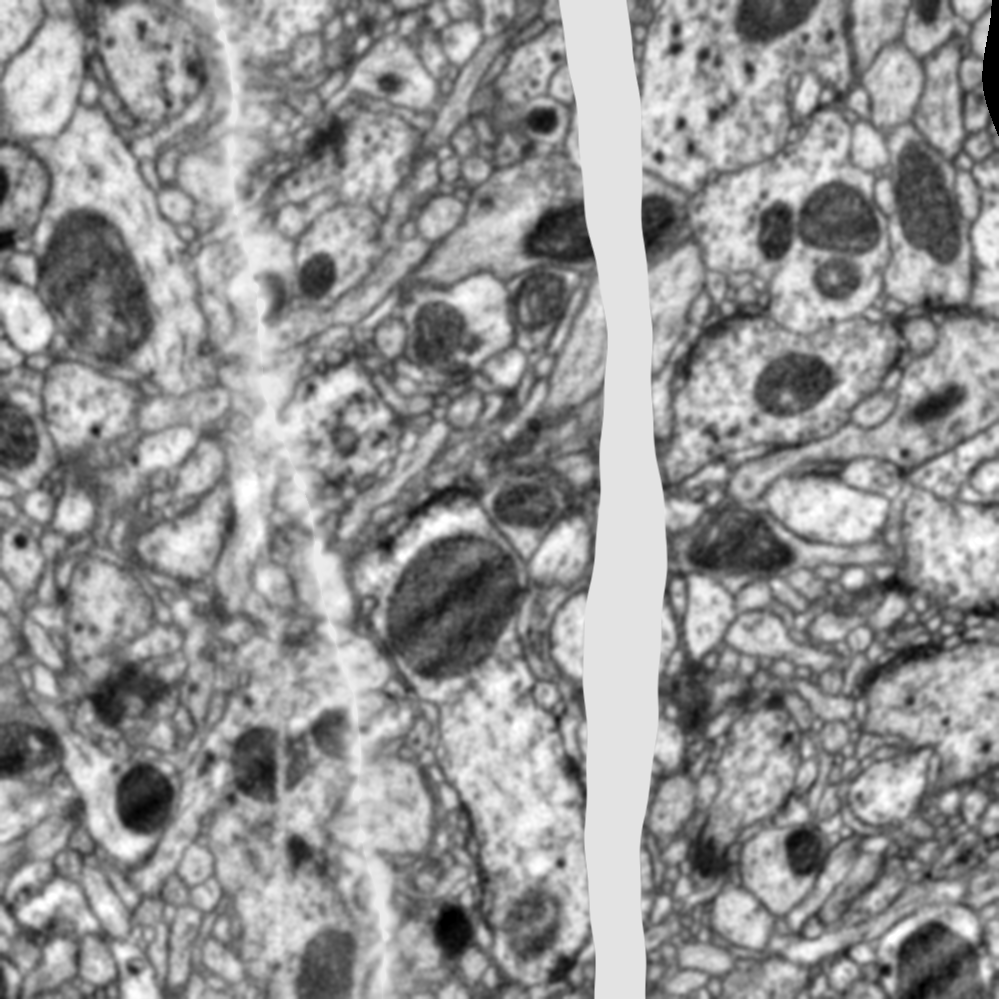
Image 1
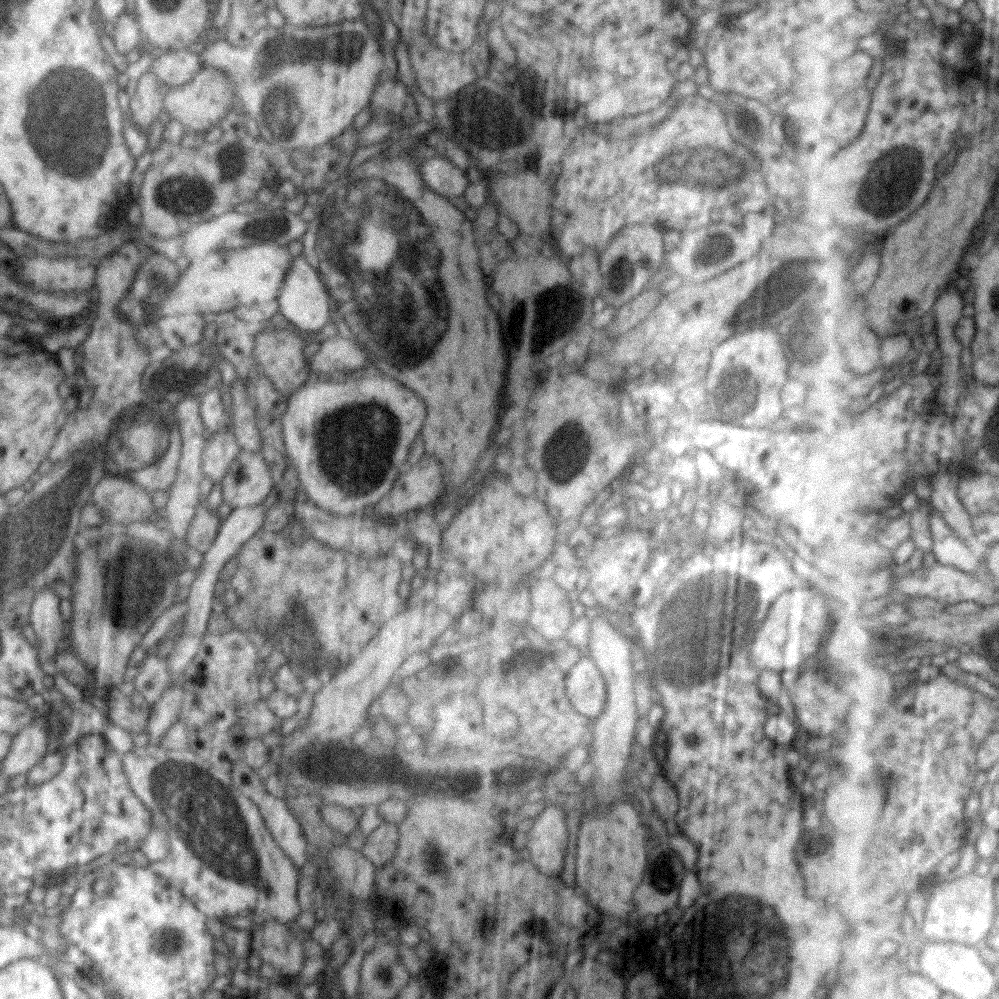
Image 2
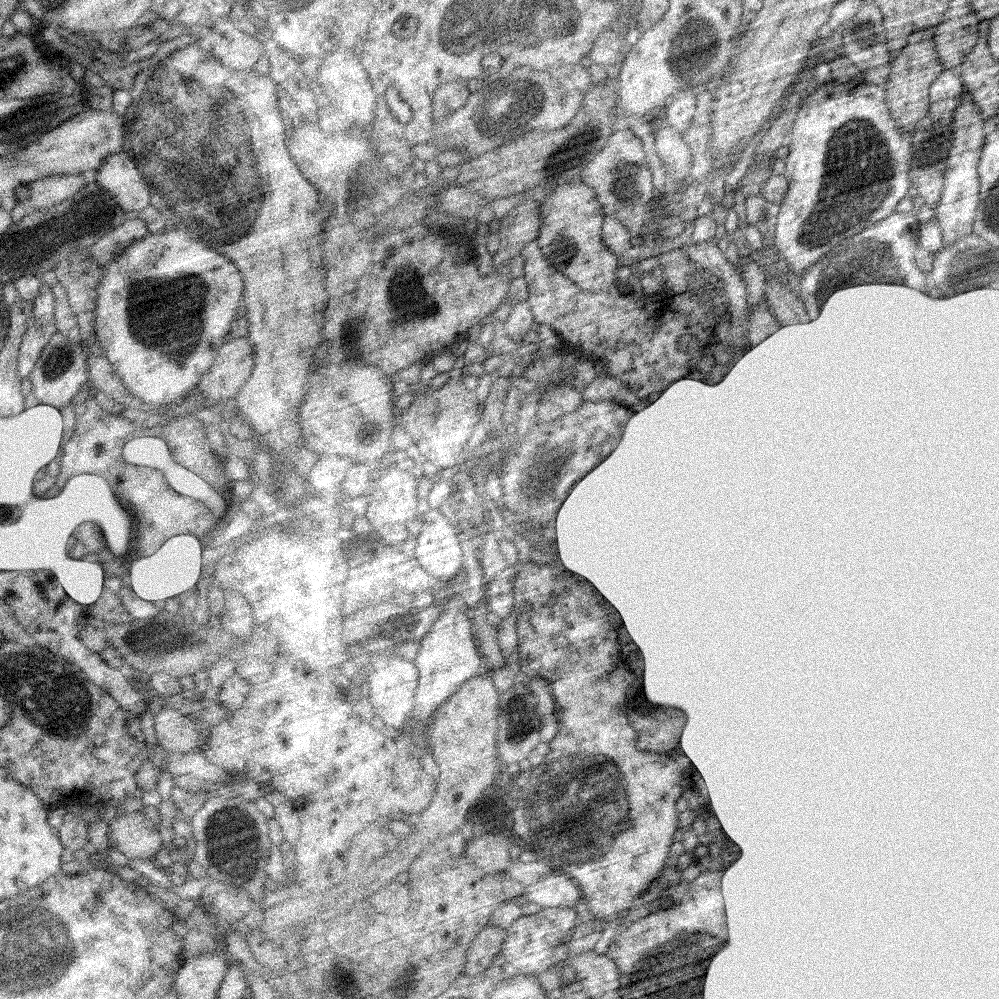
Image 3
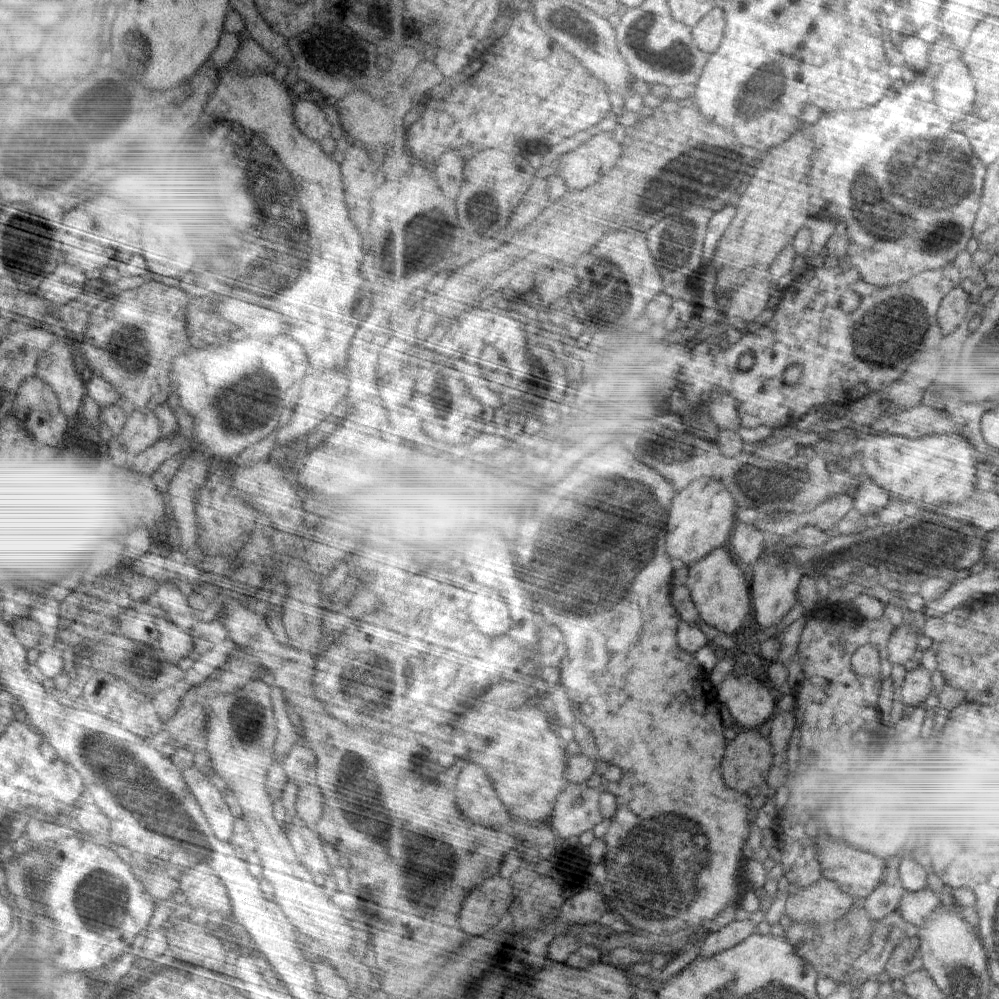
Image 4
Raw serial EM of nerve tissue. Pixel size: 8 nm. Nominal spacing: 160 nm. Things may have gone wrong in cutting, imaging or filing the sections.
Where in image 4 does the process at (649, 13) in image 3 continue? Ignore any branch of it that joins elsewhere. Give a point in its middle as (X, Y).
(710, 32)

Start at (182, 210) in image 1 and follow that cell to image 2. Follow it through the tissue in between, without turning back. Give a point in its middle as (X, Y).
(440, 176)

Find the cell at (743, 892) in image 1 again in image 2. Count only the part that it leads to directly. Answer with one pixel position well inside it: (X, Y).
(957, 969)

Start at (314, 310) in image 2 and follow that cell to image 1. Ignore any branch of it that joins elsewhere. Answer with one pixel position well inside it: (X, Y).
(23, 319)

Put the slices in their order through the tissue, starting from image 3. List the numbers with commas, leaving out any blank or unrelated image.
3, 2, 4, 1

